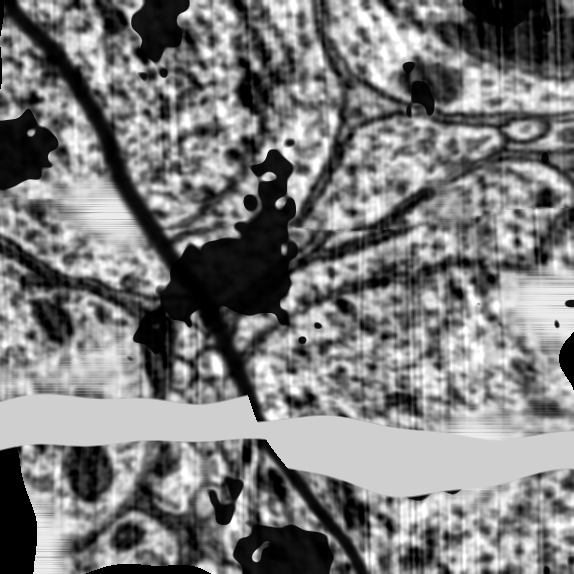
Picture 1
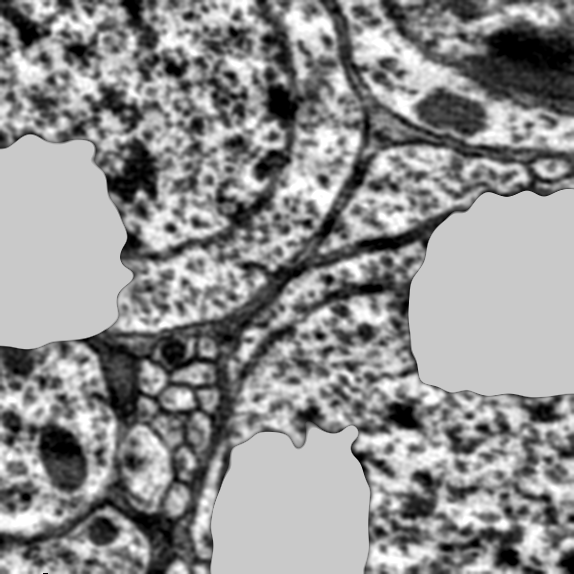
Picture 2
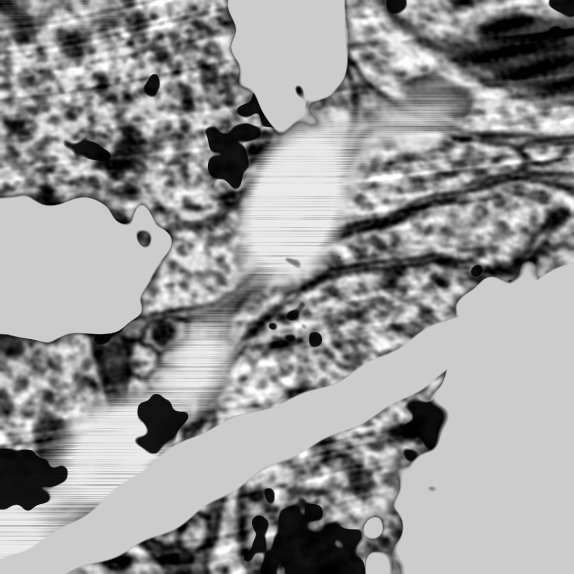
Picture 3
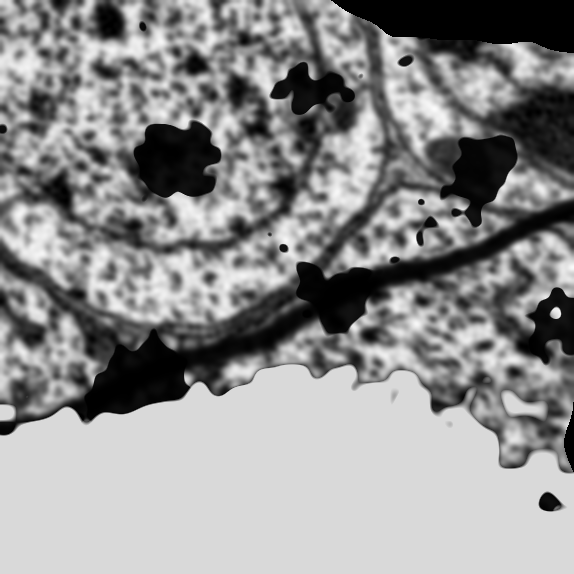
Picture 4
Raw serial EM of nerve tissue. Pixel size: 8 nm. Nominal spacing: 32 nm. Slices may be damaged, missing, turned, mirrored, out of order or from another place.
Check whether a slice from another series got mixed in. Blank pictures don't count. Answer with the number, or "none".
none

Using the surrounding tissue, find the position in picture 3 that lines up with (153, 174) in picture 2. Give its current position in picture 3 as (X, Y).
(142, 155)

